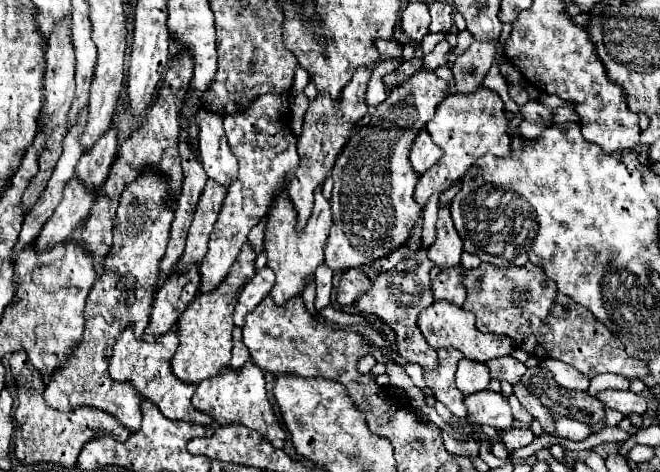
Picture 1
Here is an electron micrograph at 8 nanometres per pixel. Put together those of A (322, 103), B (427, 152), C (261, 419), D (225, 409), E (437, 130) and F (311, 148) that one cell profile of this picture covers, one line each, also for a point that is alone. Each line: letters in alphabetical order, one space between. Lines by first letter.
A F
B
C D
E

